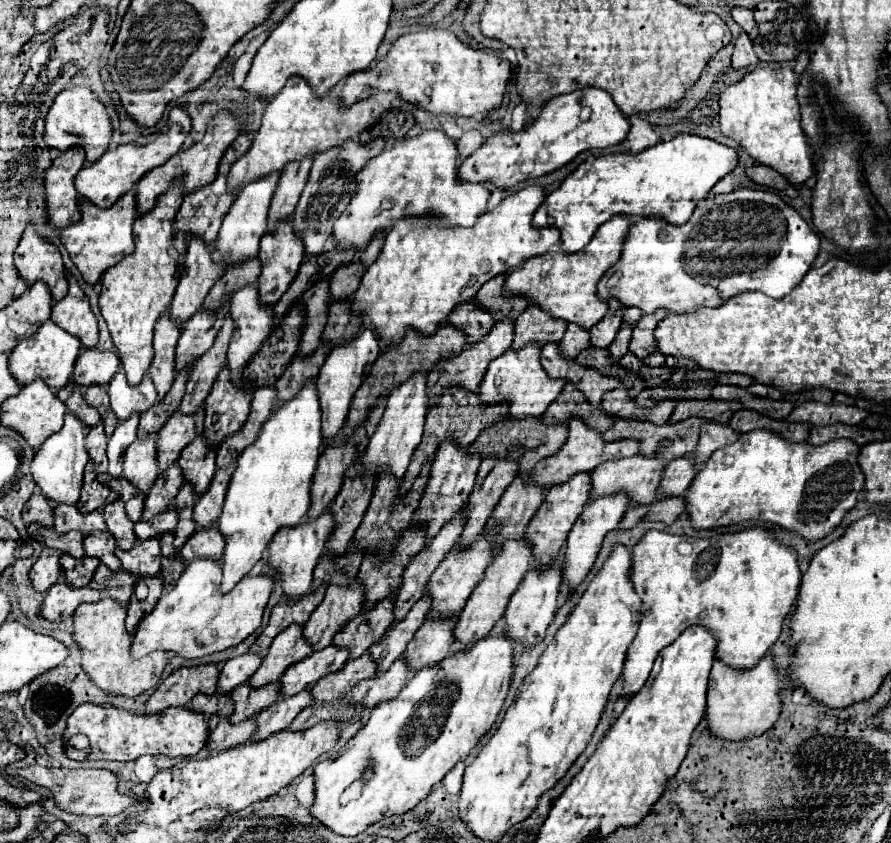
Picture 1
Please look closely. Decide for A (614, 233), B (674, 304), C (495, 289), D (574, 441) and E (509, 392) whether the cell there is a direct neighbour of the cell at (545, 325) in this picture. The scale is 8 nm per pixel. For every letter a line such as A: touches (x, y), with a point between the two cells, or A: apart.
A: touches (548, 312)
B: apart
C: touches (522, 311)
D: apart
E: touches (526, 343)

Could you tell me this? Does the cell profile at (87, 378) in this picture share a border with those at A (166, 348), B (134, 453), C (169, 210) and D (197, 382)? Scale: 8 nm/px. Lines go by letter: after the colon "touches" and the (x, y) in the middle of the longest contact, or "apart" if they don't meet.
A: apart
B: apart
C: touches (119, 359)
D: apart

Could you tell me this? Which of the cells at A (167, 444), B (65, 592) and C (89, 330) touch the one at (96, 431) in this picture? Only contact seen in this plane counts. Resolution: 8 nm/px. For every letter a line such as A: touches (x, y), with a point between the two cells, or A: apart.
A: apart
B: apart
C: apart

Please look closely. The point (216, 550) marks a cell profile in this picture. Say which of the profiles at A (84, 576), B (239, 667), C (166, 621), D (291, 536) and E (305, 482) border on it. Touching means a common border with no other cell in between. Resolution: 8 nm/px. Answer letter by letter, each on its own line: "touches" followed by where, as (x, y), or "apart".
A: apart
B: apart
C: touches (203, 556)
D: apart
E: touches (224, 536)

